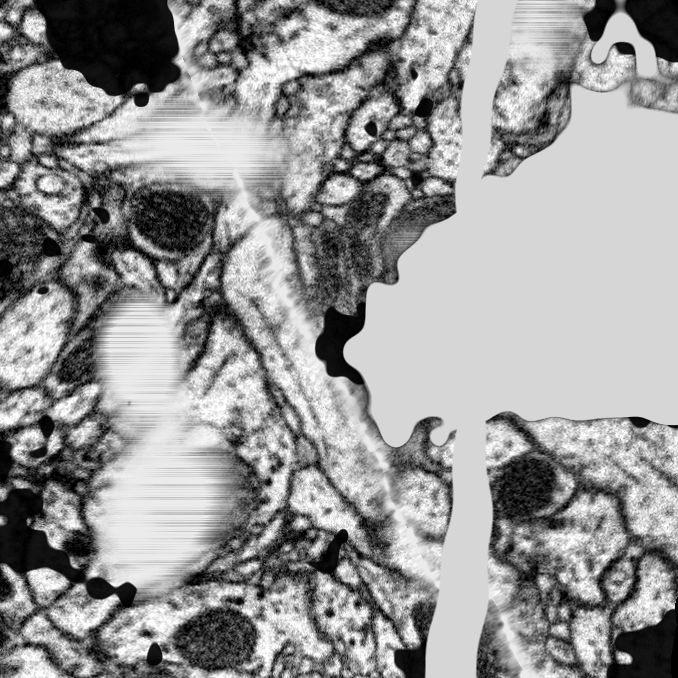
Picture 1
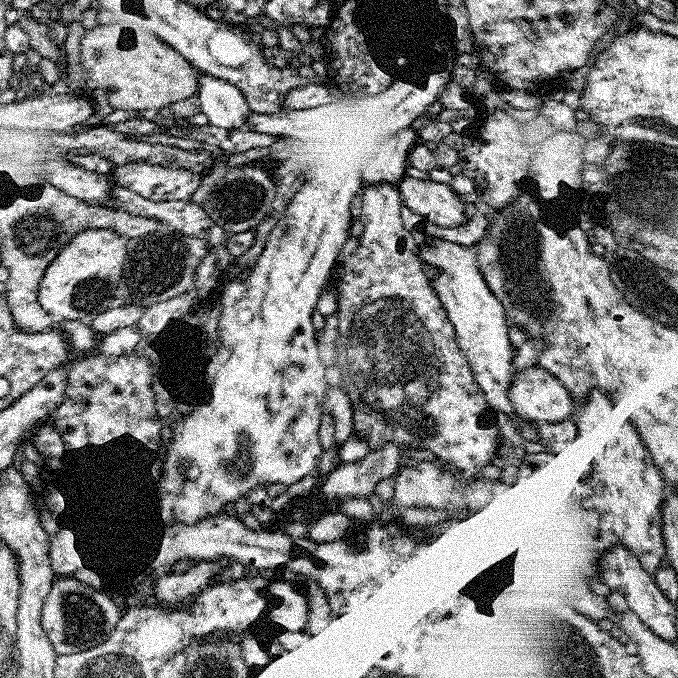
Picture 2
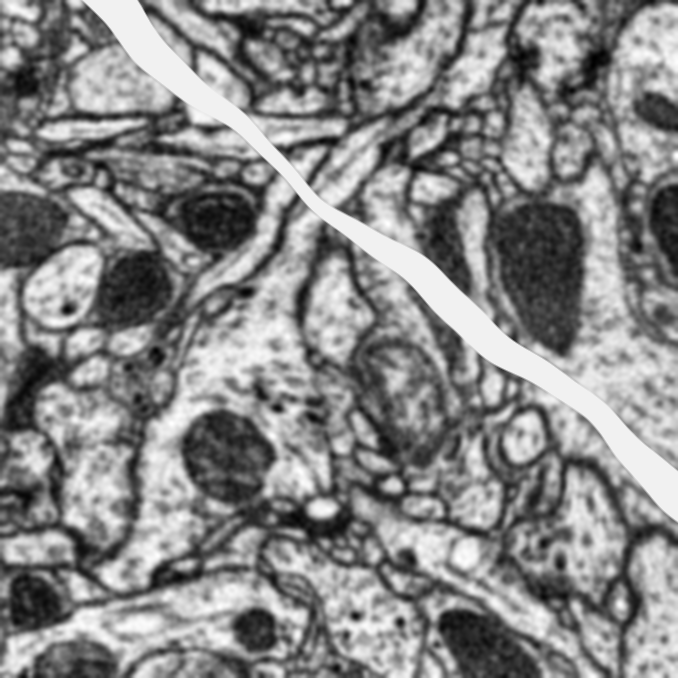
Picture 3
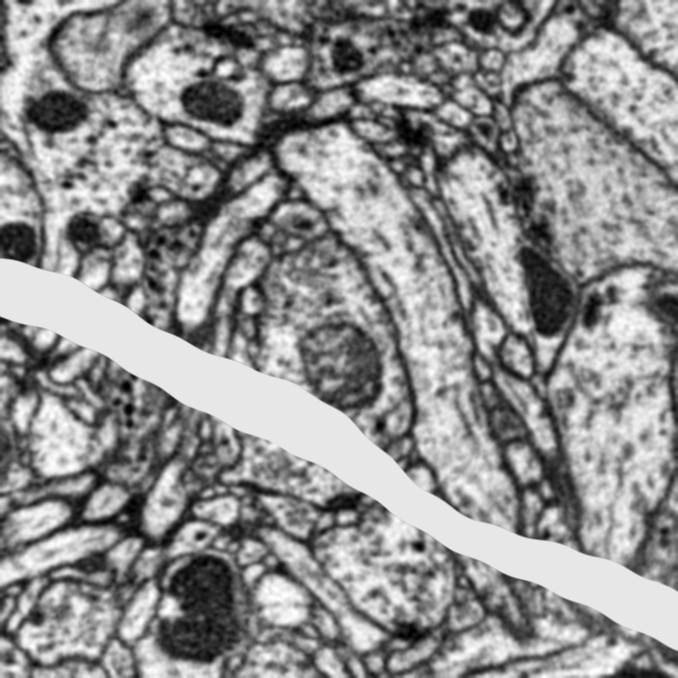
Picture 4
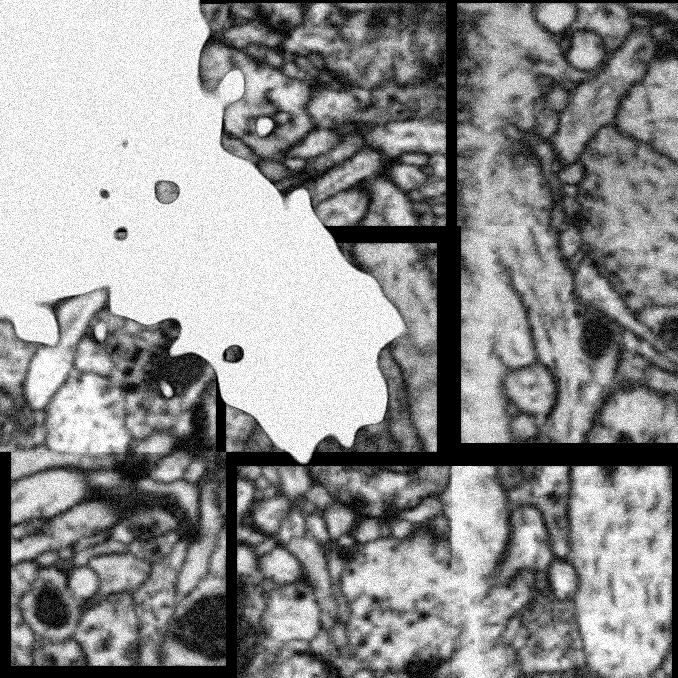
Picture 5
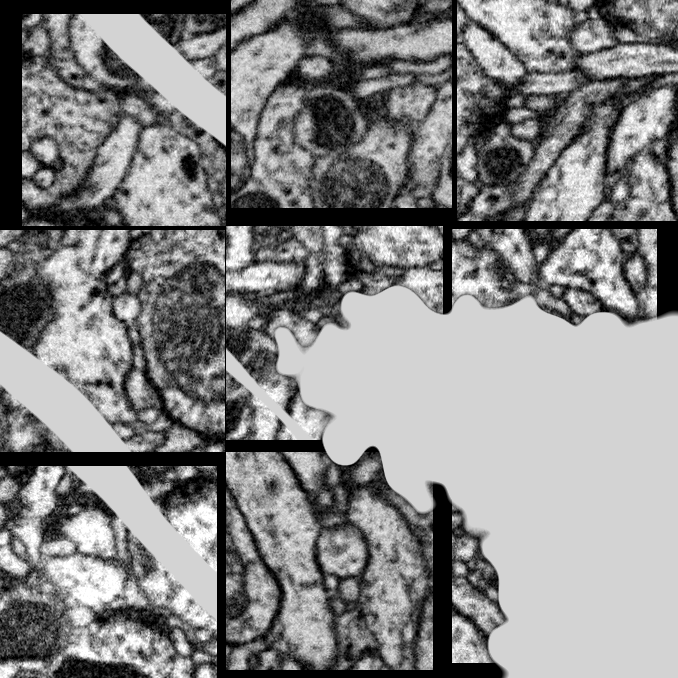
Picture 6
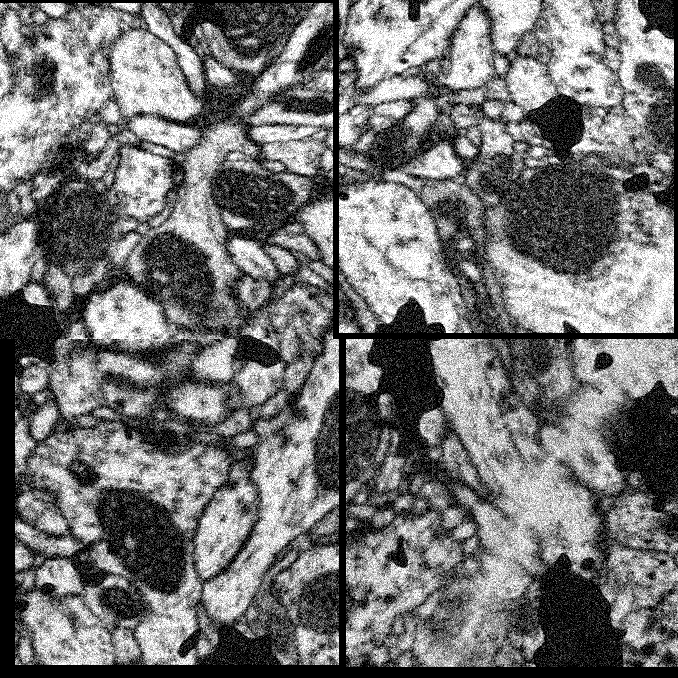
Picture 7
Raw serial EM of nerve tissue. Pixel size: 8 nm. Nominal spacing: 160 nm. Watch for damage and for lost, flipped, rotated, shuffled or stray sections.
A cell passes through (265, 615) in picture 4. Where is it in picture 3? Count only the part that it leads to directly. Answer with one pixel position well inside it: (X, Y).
(65, 670)

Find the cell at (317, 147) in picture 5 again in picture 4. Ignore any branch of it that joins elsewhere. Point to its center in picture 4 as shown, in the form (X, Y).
(287, 98)

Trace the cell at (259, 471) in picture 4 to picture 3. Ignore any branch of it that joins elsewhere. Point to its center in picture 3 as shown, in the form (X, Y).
(432, 428)

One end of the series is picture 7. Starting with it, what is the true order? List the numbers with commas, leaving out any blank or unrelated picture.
7, 1, 3, 2, 6, 5, 4

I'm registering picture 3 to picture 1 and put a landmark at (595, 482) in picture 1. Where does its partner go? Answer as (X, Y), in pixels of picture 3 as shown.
(589, 486)

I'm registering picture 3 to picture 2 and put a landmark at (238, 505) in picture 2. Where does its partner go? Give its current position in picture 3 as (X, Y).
(230, 499)

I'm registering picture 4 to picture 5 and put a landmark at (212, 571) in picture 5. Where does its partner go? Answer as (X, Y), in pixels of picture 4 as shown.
(176, 592)

